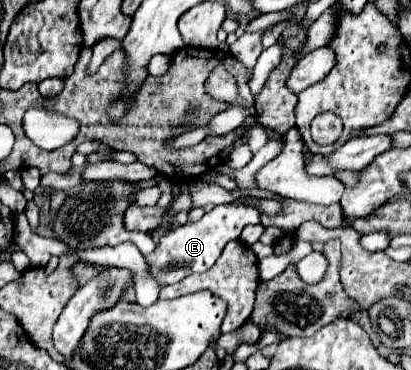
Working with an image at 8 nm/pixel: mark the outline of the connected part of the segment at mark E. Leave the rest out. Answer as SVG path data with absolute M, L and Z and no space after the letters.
M218 205L196 223L188 221L184 225L176 225L174 229L166 229L166 233L160 235L156 249L150 255L144 255L150 275L158 281L160 287L164 287L182 281L190 273L202 273L210 269L220 257L224 245L238 239L244 225L248 223L260 223L258 209L246 205Z

